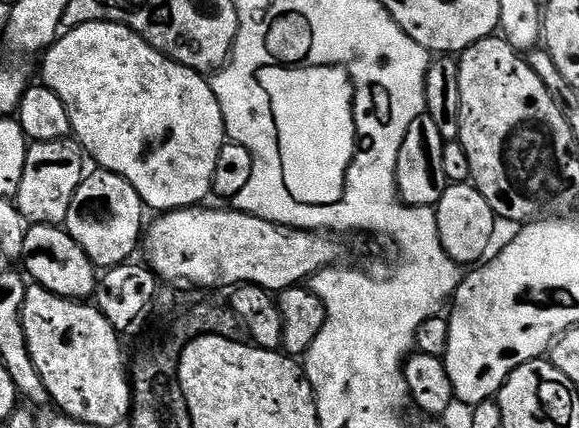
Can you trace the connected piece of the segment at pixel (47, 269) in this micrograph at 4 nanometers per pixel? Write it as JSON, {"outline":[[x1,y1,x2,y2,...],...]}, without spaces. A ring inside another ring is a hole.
{"outline":[[43,223,31,226,20,245,20,251,22,263,26,266,25,274,37,286,75,301,89,300,95,294,99,272,88,253,84,253,84,249,80,249,80,245,76,245,74,238,61,226,49,227]]}

